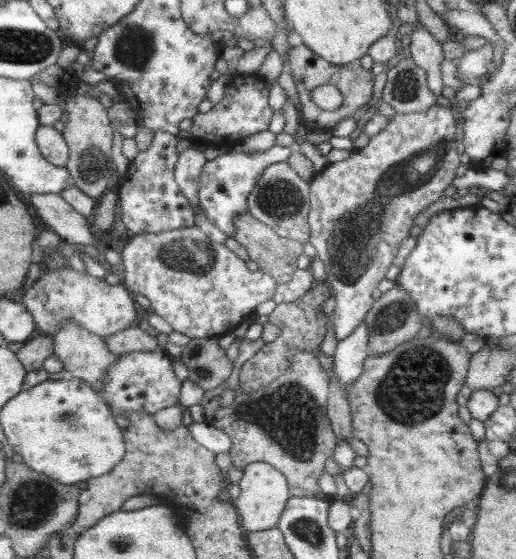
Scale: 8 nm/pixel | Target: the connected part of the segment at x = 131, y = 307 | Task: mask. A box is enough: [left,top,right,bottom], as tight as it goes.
[22,266,138,339]

